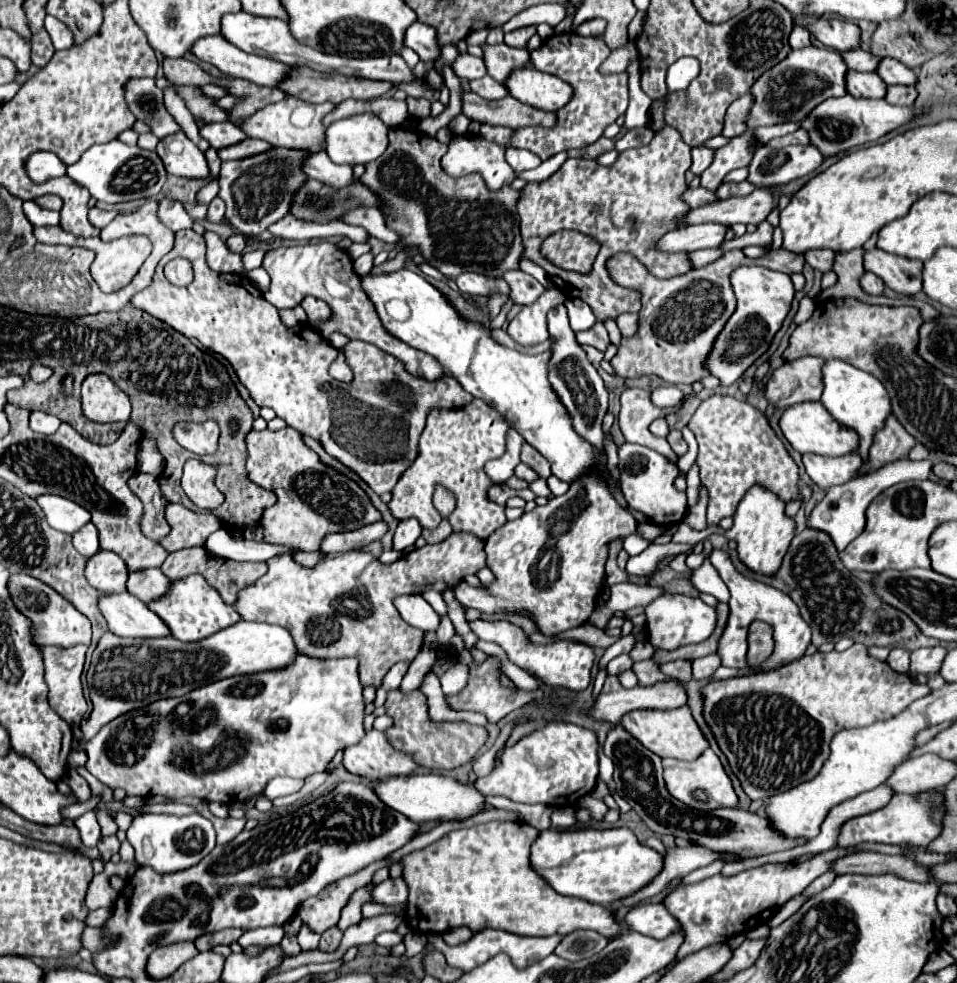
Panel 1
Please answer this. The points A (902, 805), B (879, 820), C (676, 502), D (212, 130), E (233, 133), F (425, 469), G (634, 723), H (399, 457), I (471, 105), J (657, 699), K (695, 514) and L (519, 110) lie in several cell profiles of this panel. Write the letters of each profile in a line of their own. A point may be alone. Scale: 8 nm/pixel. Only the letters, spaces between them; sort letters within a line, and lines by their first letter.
A B
C
D E
F
G
H
I L
J
K

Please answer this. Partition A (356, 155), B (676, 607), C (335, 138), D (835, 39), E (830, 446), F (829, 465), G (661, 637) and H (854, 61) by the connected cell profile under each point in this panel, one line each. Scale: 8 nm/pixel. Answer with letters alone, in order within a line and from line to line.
A C
B G
D
E
F
H

